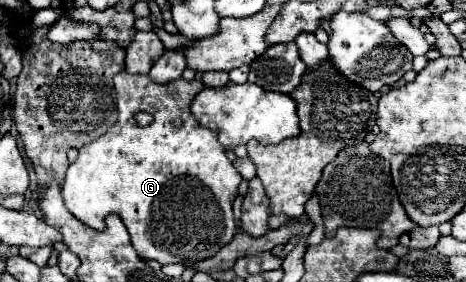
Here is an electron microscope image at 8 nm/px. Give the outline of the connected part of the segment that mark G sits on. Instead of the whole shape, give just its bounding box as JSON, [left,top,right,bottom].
[61,72,241,266]

